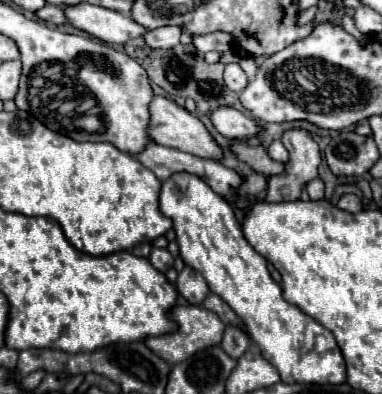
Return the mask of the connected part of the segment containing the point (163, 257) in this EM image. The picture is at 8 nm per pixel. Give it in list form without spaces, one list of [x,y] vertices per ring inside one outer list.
[[[153,248],[151,254],[149,254],[149,262],[151,262],[157,270],[165,272],[165,270],[169,270],[169,268],[173,266],[173,256],[169,254],[167,248]]]

